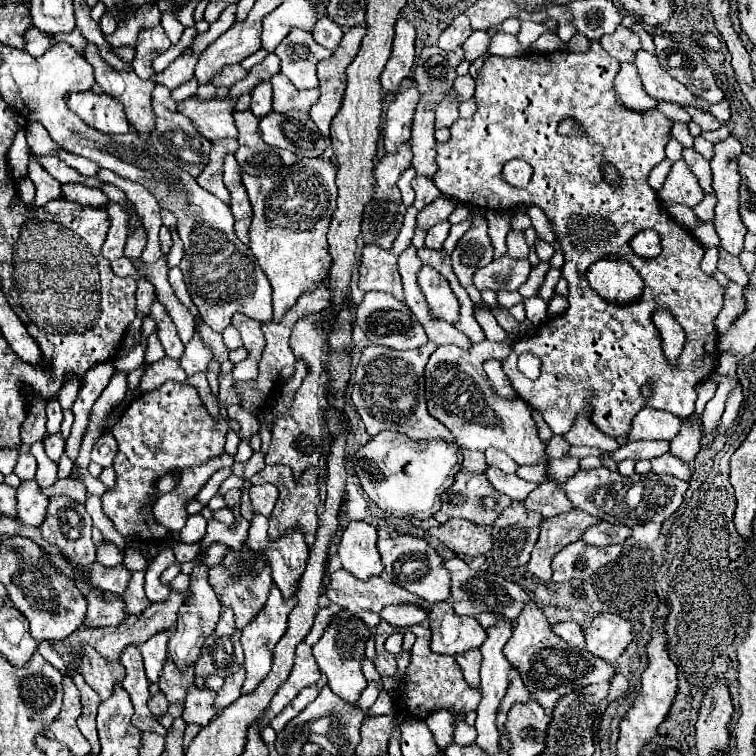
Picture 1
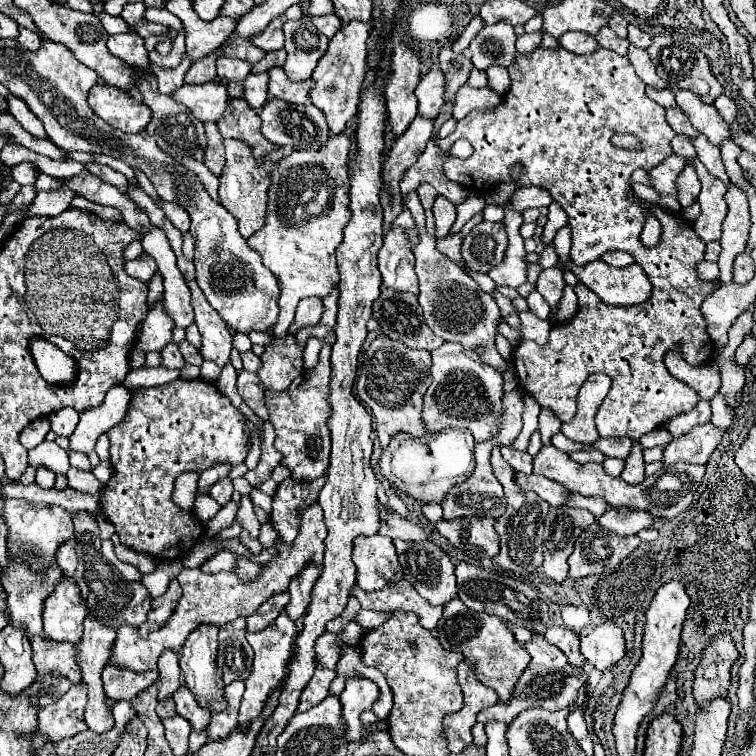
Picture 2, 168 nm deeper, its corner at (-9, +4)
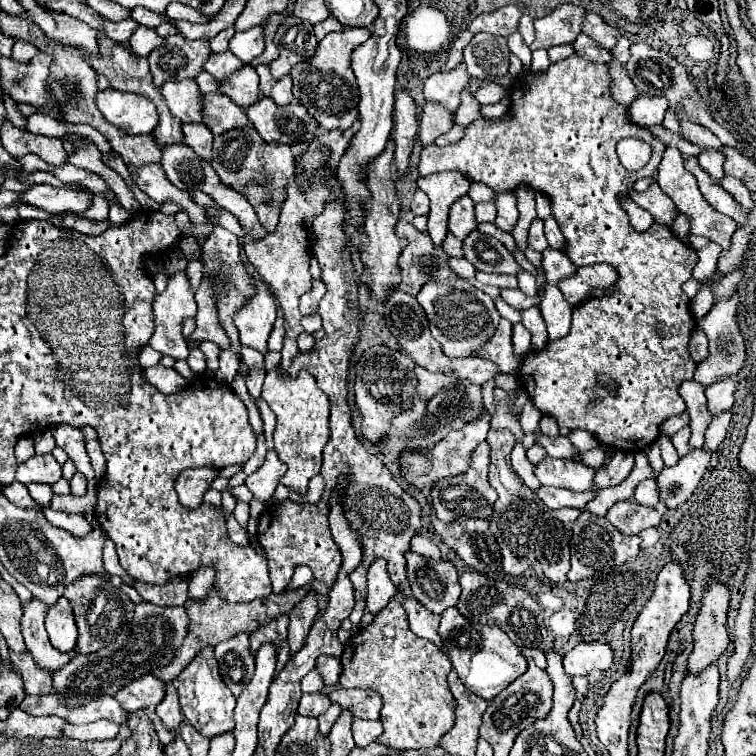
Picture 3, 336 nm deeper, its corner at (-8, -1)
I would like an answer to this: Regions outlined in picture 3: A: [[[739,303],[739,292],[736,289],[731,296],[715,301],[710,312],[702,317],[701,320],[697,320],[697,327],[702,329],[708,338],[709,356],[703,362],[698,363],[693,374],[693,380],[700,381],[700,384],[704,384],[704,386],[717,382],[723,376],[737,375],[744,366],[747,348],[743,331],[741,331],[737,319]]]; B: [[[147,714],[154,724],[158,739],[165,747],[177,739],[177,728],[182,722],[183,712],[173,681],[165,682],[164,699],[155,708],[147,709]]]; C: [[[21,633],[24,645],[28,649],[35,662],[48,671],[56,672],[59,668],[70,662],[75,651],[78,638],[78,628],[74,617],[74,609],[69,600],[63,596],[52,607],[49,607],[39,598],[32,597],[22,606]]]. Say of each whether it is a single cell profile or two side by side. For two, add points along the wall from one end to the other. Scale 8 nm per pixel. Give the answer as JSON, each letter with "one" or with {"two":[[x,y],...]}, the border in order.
{"A":"one","B":{"two":[[154,708],[154,712],[158,717],[168,727],[176,731]]},"C":{"two":[[49,607],[44,621],[47,637],[60,651],[71,654]]}}

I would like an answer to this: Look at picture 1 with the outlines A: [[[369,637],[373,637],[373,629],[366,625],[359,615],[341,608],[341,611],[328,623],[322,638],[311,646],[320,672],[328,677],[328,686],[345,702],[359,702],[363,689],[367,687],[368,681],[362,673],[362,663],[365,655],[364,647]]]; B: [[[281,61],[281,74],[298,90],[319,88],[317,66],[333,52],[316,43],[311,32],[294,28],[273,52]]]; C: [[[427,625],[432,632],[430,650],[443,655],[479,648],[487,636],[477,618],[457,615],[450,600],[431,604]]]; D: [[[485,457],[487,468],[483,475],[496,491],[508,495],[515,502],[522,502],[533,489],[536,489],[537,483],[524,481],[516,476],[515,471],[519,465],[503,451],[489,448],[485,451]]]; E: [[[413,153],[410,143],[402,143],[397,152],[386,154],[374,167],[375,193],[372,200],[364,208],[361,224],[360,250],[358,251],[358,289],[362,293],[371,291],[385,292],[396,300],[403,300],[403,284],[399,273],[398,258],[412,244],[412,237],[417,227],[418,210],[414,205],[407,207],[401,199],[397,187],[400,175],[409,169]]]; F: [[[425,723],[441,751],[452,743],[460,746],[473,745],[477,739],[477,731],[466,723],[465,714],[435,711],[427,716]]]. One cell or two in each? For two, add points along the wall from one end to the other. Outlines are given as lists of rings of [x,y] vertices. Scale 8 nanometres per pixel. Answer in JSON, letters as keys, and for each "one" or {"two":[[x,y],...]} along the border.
{"A":"one","B":"one","C":"one","D":{"two":[[487,466],[493,465],[503,472],[514,474]]},"E":{"two":[[407,207],[390,247],[382,248],[375,243],[362,245]]},"F":{"two":[[451,712],[453,719],[453,742]]}}

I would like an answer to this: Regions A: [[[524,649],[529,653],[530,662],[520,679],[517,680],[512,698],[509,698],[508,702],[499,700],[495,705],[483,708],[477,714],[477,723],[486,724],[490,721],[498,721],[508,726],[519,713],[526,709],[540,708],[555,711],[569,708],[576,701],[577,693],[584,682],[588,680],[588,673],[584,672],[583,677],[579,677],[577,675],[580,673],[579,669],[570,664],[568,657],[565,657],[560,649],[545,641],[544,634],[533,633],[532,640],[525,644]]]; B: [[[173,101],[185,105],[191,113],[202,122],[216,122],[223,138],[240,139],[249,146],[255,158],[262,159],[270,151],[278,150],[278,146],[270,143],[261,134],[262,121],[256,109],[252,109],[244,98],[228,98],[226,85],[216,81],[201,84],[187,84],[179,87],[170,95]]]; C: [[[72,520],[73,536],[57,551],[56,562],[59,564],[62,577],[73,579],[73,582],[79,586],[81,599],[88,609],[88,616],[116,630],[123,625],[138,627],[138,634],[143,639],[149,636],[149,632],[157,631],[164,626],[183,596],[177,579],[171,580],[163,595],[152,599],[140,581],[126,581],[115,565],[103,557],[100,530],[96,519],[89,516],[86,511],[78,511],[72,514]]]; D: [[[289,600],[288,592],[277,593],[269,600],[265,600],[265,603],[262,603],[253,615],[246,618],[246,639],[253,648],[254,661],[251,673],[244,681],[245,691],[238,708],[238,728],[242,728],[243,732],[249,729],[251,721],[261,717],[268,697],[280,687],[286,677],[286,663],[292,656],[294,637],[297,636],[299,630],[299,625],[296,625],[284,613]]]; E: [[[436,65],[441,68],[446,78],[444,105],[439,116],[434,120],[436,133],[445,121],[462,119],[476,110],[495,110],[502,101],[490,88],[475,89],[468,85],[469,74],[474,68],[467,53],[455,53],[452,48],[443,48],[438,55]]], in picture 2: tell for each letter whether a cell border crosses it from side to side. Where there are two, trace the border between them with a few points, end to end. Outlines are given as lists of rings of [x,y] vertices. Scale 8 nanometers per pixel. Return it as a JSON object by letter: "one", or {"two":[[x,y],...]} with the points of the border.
{"A":"one","B":{"two":[[228,98],[227,108],[216,122]]},"C":{"two":[[152,599],[146,613],[146,619],[137,626]]},"D":{"two":[[283,612],[265,628],[256,632],[247,632]]},"E":{"two":[[467,84],[465,83],[456,92],[453,103],[453,117]]}}

